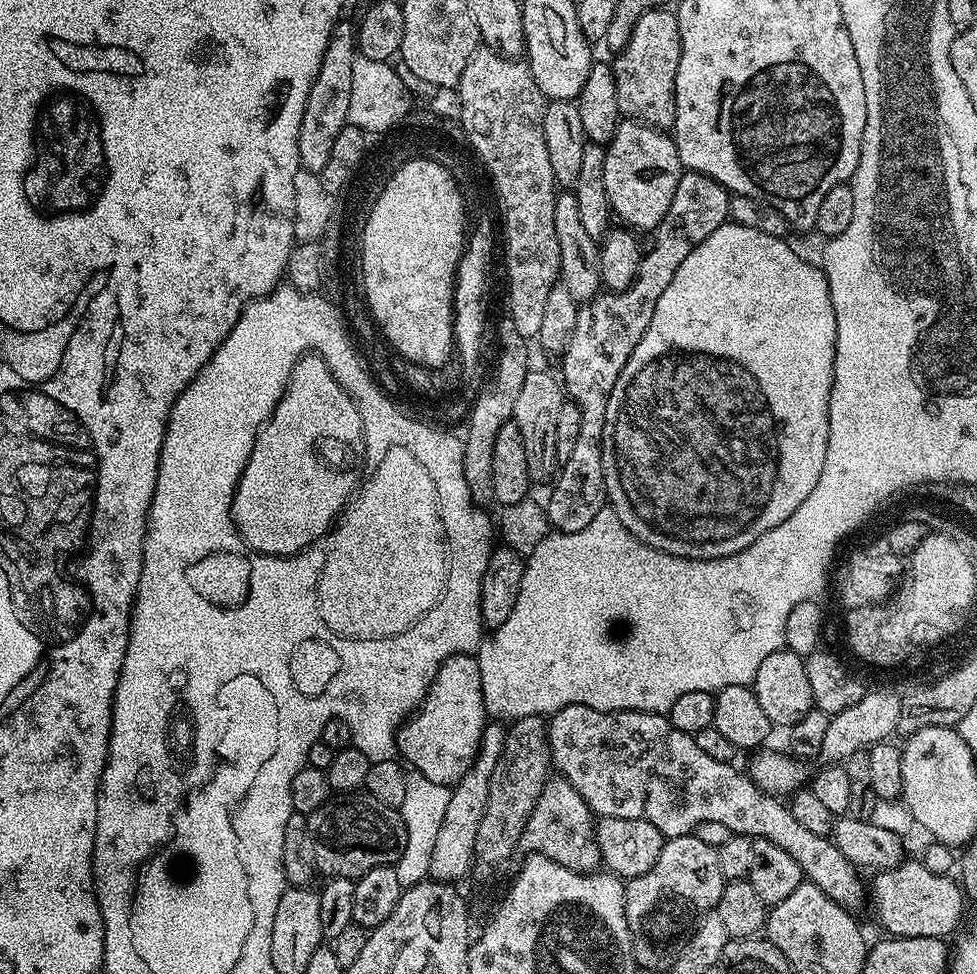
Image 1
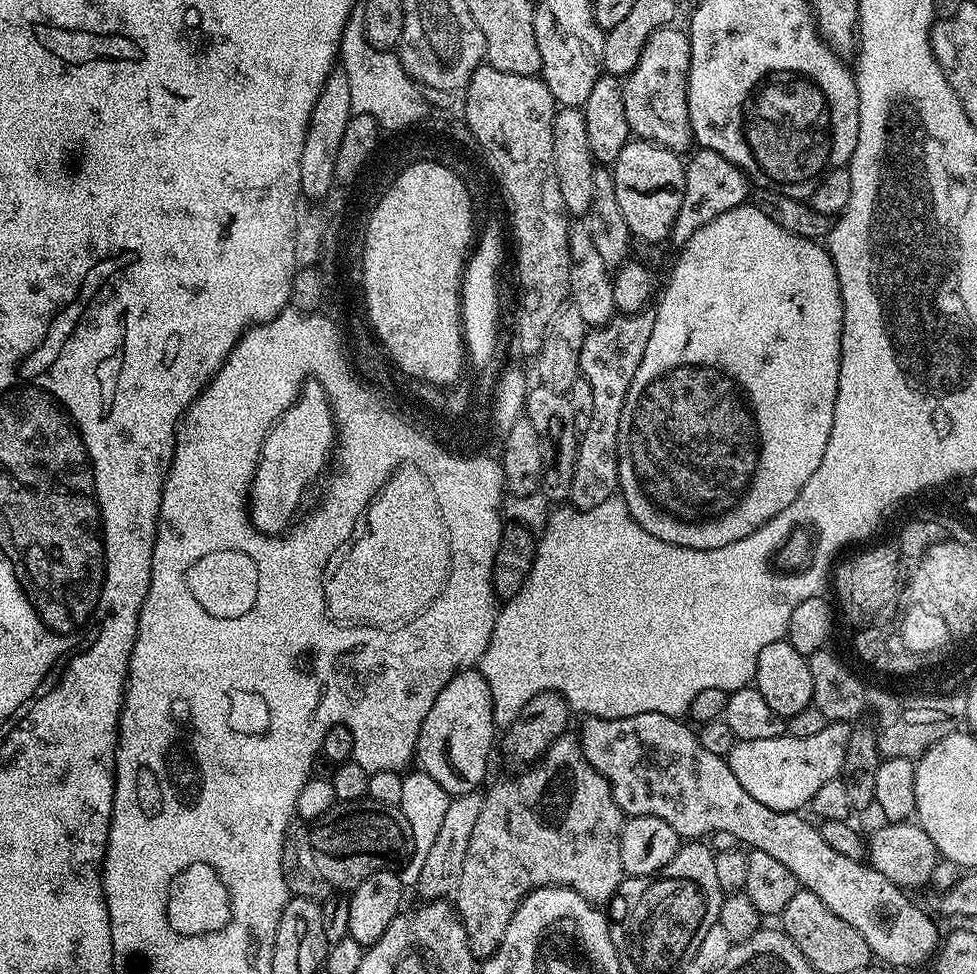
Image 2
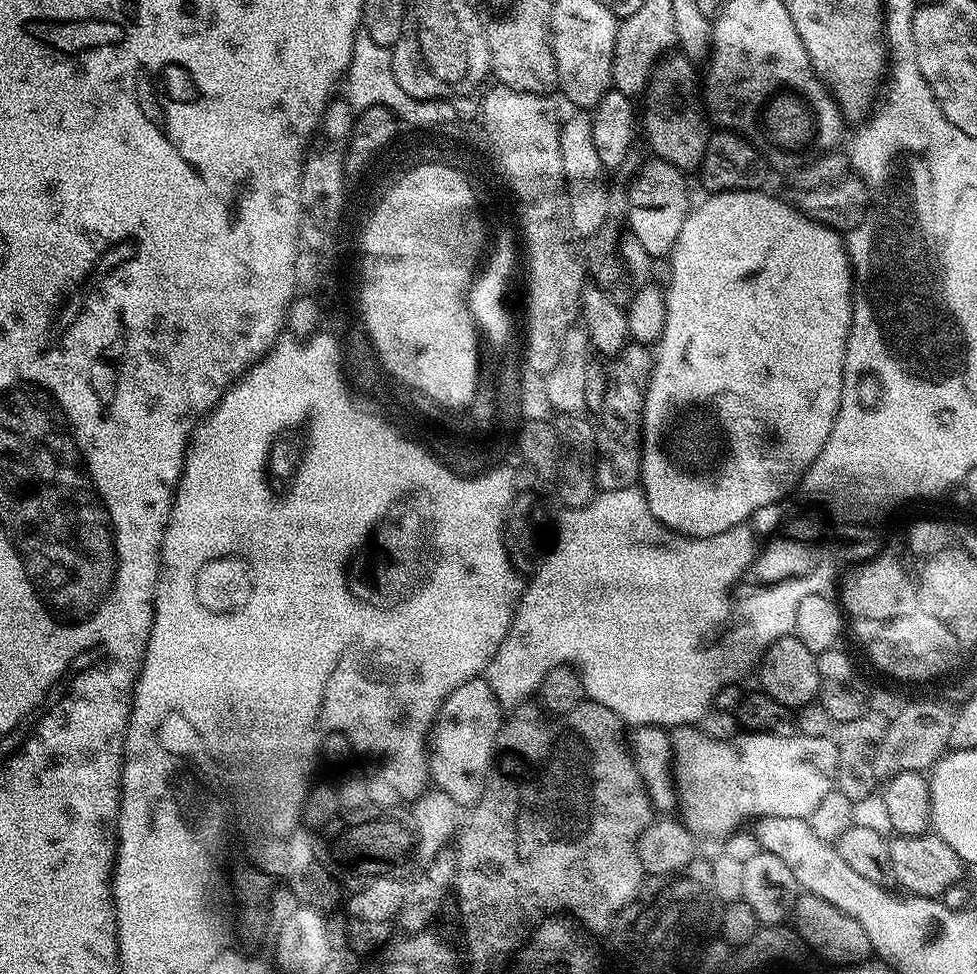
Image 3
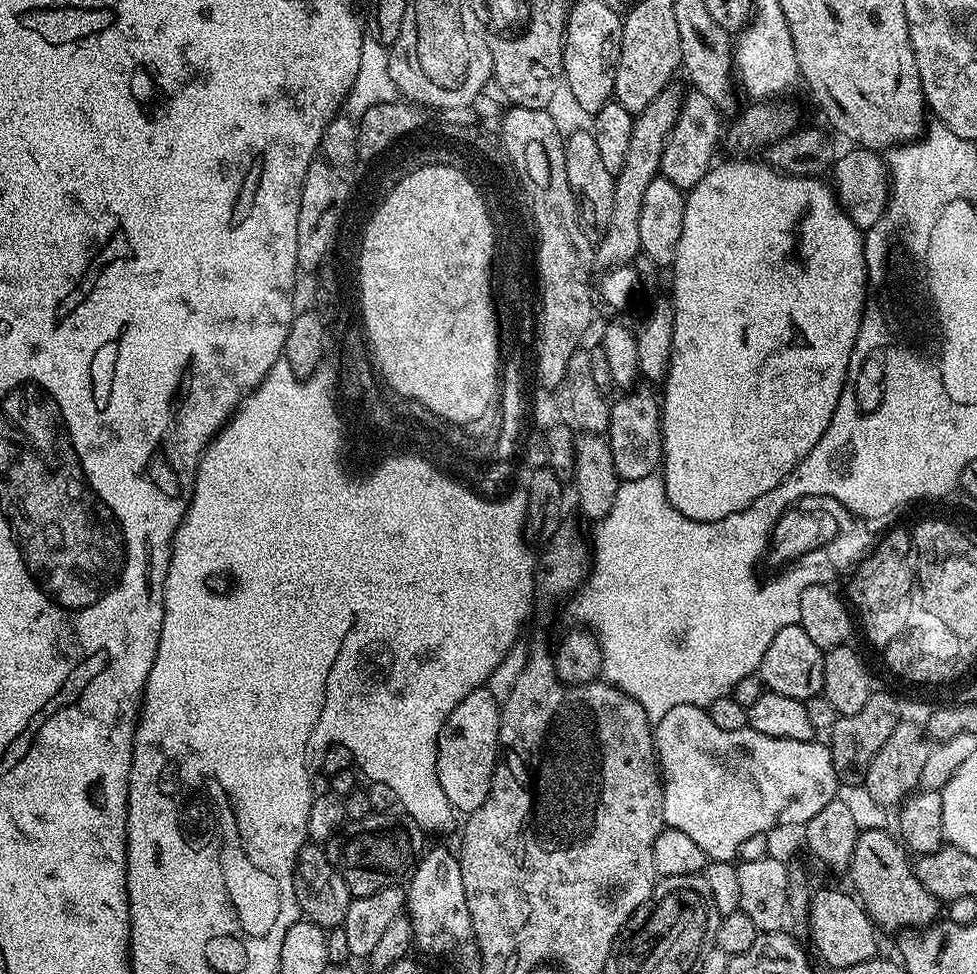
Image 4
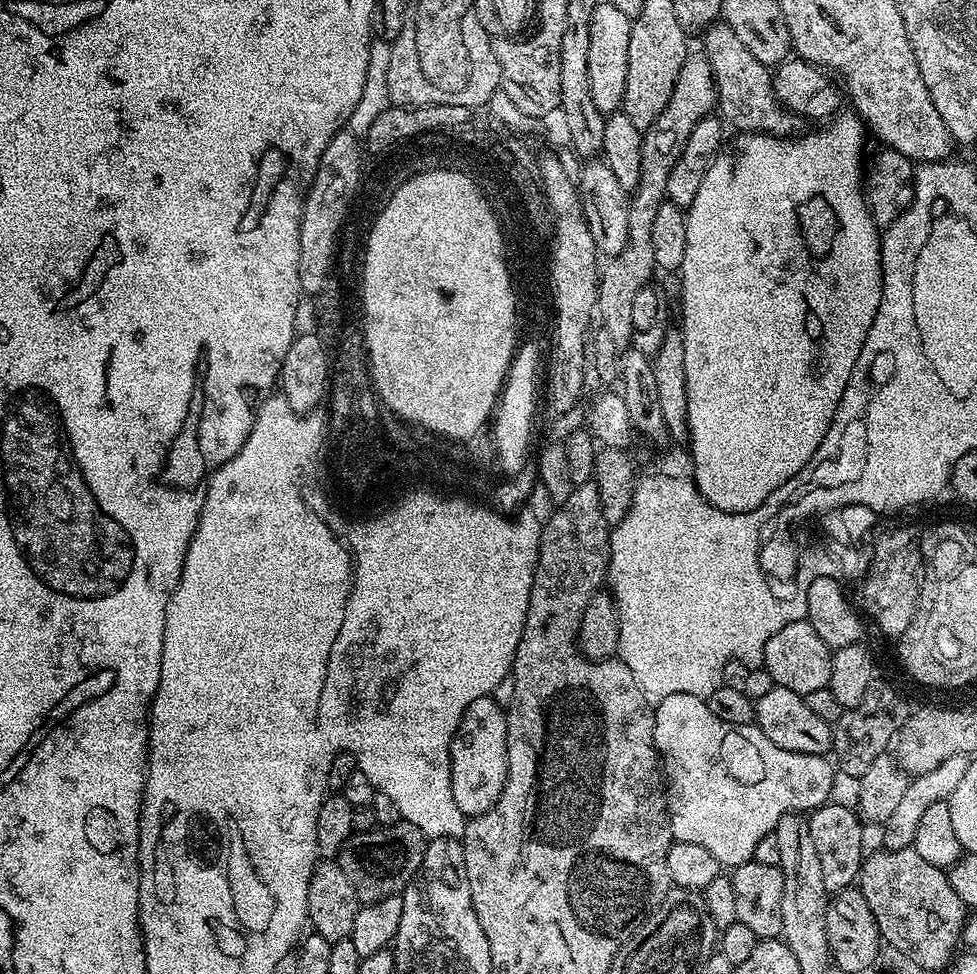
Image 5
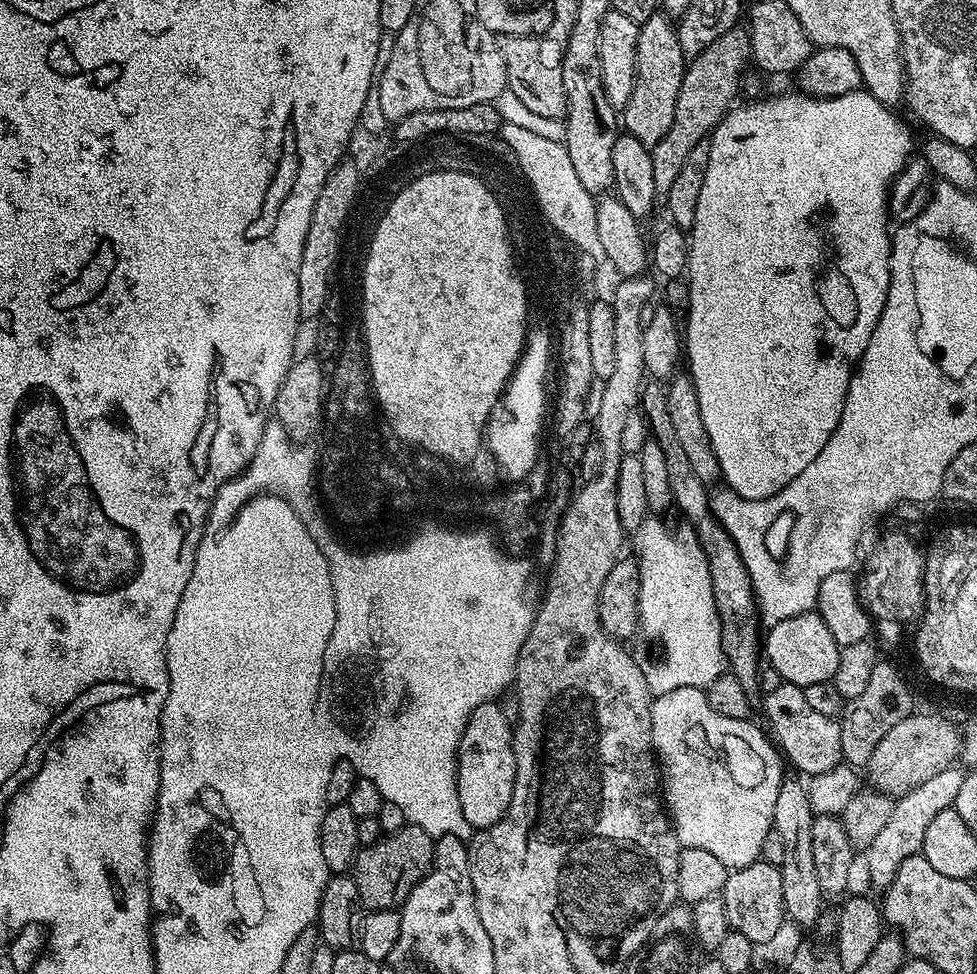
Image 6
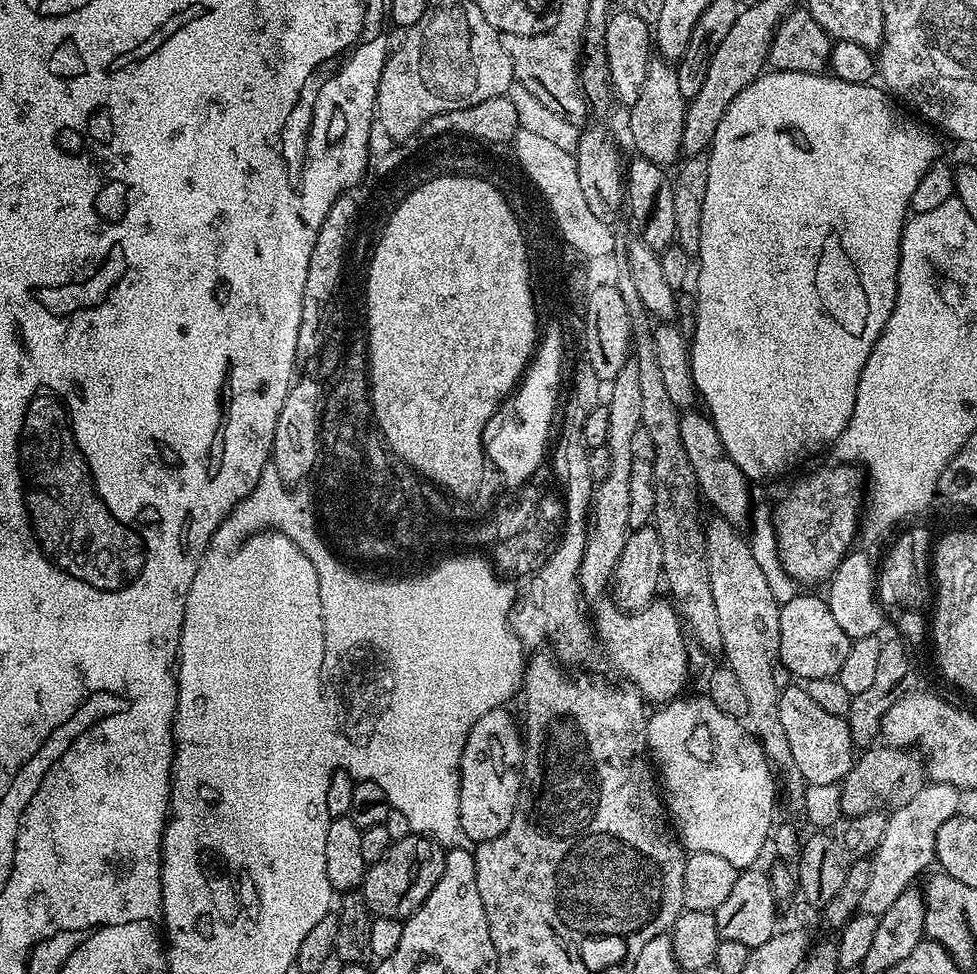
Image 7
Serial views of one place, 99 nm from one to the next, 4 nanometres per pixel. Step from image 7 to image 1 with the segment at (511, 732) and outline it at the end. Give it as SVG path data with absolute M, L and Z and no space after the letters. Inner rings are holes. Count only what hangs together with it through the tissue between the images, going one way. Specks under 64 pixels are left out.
M475 655L451 656L442 662L420 707L401 724L396 747L415 771L431 782L451 786L470 770L480 749L485 723L482 678Z

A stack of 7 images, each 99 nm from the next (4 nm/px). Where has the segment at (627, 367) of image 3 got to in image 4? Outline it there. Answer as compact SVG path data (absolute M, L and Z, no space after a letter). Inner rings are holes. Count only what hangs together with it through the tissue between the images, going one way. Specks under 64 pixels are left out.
M639 388L625 391L610 404L606 435L610 454L614 454L614 470L621 481L653 475L664 459L664 435L660 429L661 405L658 403L657 393L655 396L650 389Z

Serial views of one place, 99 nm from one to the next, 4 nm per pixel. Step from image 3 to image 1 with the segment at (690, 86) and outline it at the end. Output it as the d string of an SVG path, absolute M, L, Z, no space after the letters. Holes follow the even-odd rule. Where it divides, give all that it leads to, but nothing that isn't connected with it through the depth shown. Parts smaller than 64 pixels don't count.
M651 8L642 14L630 42L611 61L621 117L661 130L671 129L676 123L676 75L678 58L682 58L678 18L675 11L667 12L666 8Z

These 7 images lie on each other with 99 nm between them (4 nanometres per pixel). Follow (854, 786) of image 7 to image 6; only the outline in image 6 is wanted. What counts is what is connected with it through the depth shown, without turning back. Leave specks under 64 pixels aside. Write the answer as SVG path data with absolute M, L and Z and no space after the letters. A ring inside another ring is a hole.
M905 720L904 724L893 728L887 738L882 738L882 742L878 742L877 749L866 765L866 780L876 791L899 798L914 790L914 786L922 786L922 782L930 782L934 774L942 774L946 769L953 767L960 755L961 729L943 722Z

